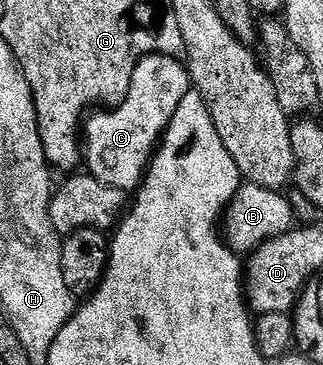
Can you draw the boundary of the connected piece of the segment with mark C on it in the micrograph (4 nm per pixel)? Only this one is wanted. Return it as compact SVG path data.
M158 53L141 58L120 105L112 111L94 112L84 122L83 157L87 165L89 161L88 176L116 189L136 190L145 180L145 171L161 138L165 136L169 120L175 115L183 95L190 91L188 68L178 58Z

